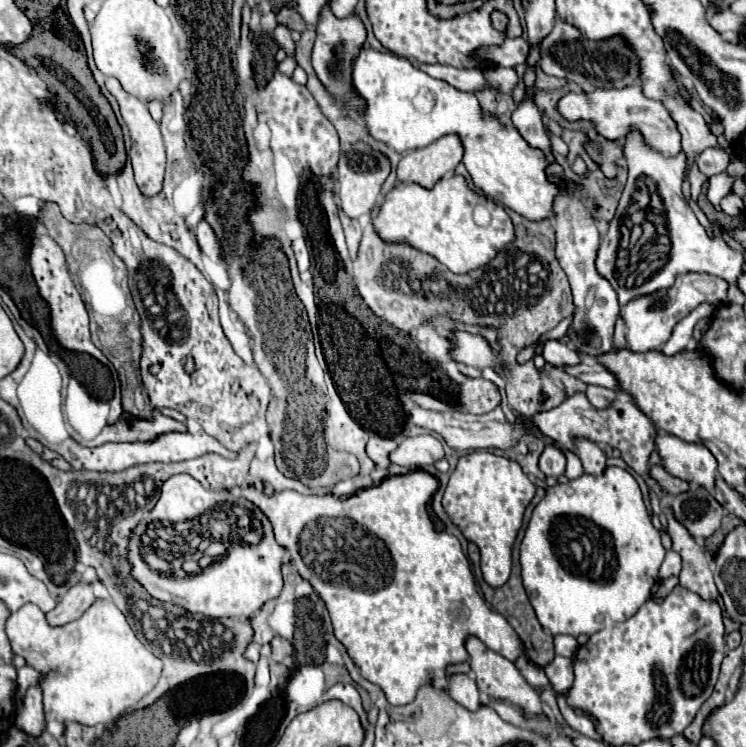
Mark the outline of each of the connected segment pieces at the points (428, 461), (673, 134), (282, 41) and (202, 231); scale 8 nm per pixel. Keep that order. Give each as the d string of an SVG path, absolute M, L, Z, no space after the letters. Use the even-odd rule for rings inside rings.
M432 435L408 437L398 445L396 451L392 451L392 455L388 455L388 459L392 463L404 465L404 467L412 467L412 469L420 469L424 465L432 465L442 457L444 457L442 443Z
M630 85L624 89L596 89L592 93L584 93L584 91L576 91L576 93L568 93L560 99L558 103L558 111L562 113L562 117L576 121L576 119L590 119L596 127L596 131L612 141L622 141L626 137L626 133L636 127L644 139L650 143L650 147L654 147L656 151L672 157L676 153L680 153L680 133L676 129L676 123L672 121L670 113L666 111L666 107L660 101L648 99L642 93L640 85Z
M276 25L276 29L274 29L274 39L276 39L276 43L288 53L288 55L294 55L294 41L292 41L292 37L290 37L290 29L288 27L284 27L284 25Z
M202 219L200 223L198 223L198 227L196 227L196 241L198 241L198 245L200 245L200 249L208 255L208 257L216 257L218 261L220 261L220 247L218 247L218 239L216 239L216 235L214 235L214 231L212 231L212 227Z

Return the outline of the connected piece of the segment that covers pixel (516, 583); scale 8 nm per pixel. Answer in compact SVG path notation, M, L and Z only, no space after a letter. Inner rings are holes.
M468 543L468 559L470 559L470 563L472 563L474 575L478 577L478 583L480 583L480 589L482 589L484 597L486 597L486 603L488 603L494 611L502 613L502 615L508 619L508 623L514 627L514 631L516 631L516 633L520 635L520 639L524 641L524 649L526 649L526 655L530 657L530 661L536 663L536 665L540 665L540 667L546 667L546 665L554 659L554 645L552 645L552 639L554 639L554 637L542 629L542 625L538 623L538 619L536 619L536 615L534 615L534 609L532 609L528 597L526 597L526 591L524 591L524 587L522 587L520 565L514 565L512 575L510 575L510 579L504 583L504 587L496 587L496 589L494 589L494 587L486 585L484 579L482 579L482 575L480 575L480 551L478 551L478 547L476 547L474 543Z

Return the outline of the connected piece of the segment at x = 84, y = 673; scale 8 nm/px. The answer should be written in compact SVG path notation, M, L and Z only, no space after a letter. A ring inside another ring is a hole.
M96 599L80 619L64 627L50 627L46 623L44 613L36 605L26 603L10 615L6 623L6 633L14 653L22 655L26 663L42 675L40 689L44 695L46 721L76 721L88 727L112 723L122 717L130 707L134 707L146 693L150 693L162 673L162 661L140 643L140 639L128 625L124 613L110 599Z

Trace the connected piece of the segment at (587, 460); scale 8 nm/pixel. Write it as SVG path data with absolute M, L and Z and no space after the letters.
M578 439L574 453L578 453L578 457L582 459L586 473L602 475L606 471L606 455L600 449L600 445L596 445L588 439Z

